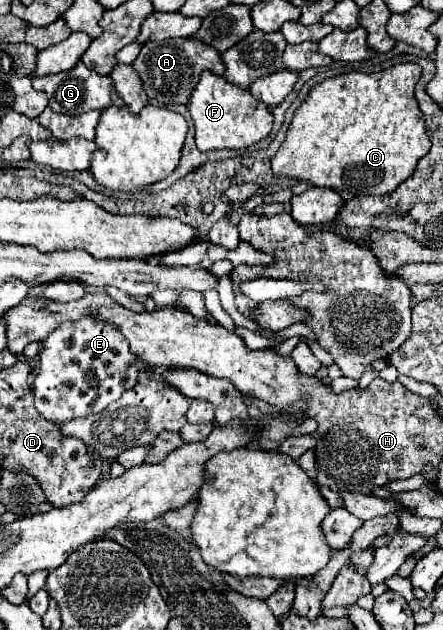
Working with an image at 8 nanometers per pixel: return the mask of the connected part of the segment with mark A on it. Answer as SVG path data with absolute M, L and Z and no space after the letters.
M194 36L172 38L172 40L162 40L162 42L148 42L148 44L144 44L142 52L138 54L138 58L132 66L140 74L148 98L154 98L164 106L186 104L204 70L210 70L212 74L218 74L218 76L224 74L224 64L222 64L220 52L212 50L212 46L200 42Z

